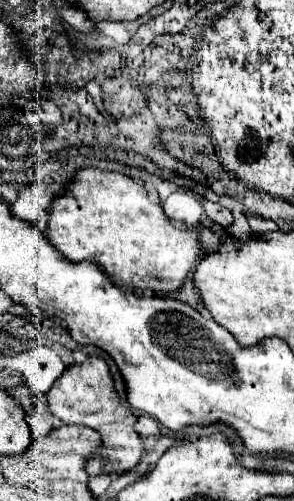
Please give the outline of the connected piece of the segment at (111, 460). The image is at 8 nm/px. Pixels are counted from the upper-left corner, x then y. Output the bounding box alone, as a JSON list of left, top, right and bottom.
[44,356,144,476]

